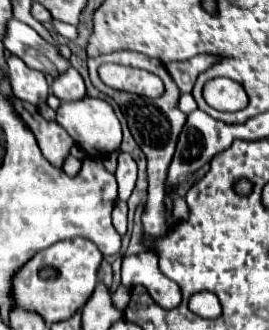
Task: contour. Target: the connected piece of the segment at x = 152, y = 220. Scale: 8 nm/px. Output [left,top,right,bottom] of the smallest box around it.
[88,51,186,233]

